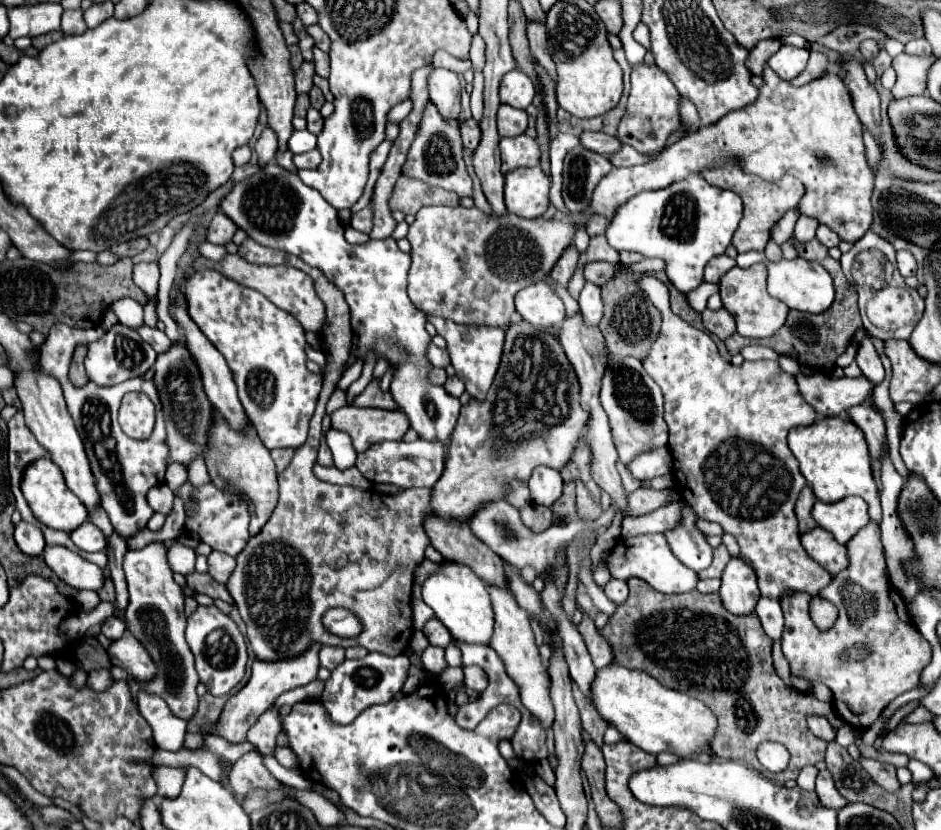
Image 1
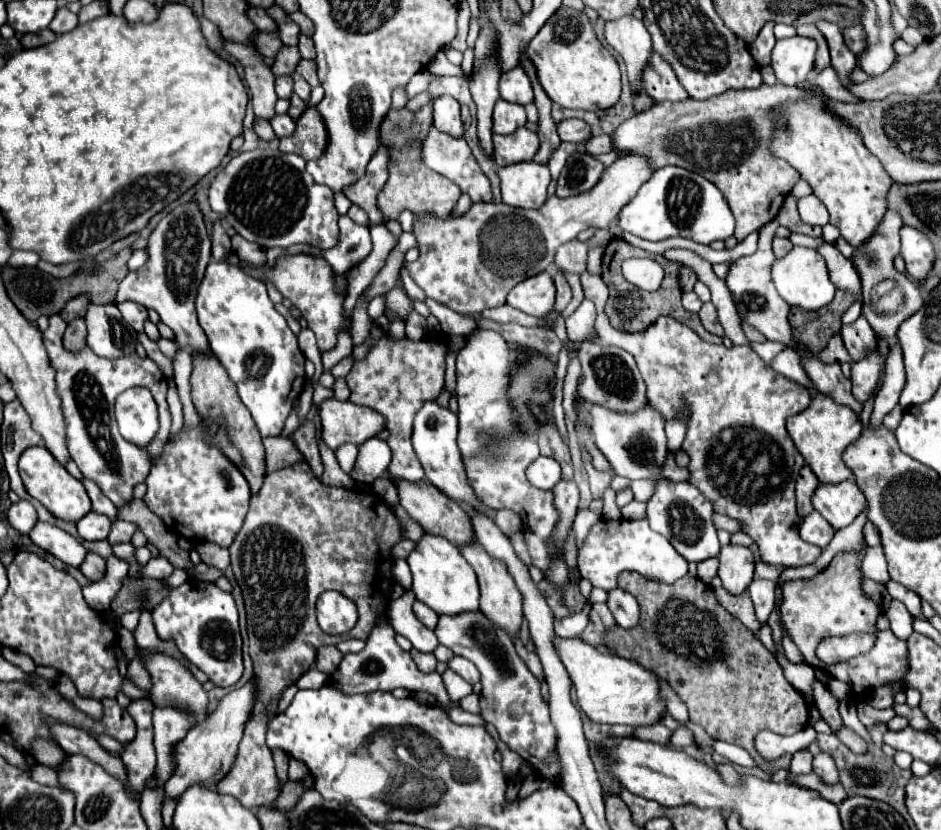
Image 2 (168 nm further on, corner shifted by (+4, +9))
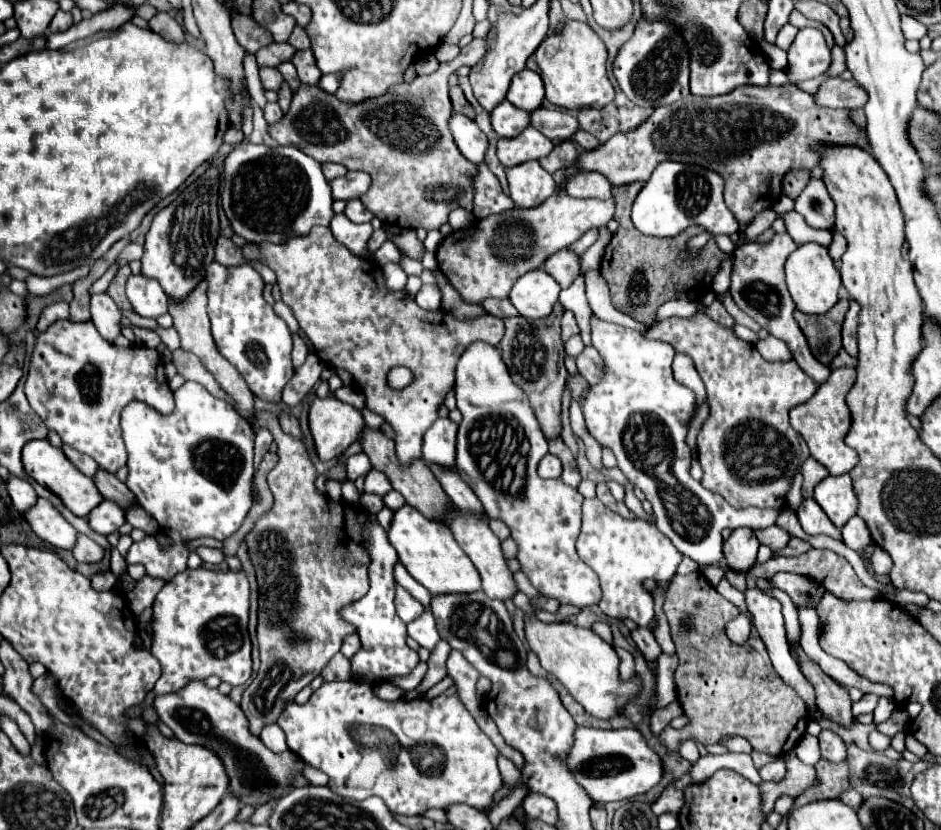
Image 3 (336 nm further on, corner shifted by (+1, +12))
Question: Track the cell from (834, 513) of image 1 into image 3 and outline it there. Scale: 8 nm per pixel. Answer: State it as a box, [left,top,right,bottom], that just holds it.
[813,475,857,527]

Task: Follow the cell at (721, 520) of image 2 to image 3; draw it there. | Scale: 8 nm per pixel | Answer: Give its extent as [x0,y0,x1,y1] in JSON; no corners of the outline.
[755,525,791,551]

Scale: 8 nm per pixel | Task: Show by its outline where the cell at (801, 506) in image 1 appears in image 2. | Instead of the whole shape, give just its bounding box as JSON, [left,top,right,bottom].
[796,466,818,518]

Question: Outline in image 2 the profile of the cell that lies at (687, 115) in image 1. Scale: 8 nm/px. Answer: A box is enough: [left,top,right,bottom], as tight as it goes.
[646,52,688,102]

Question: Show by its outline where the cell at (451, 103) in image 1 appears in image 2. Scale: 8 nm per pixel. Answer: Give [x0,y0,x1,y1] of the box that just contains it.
[434,94,464,136]

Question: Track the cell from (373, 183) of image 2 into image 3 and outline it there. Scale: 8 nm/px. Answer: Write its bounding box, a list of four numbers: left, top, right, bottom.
[329,171,369,199]

